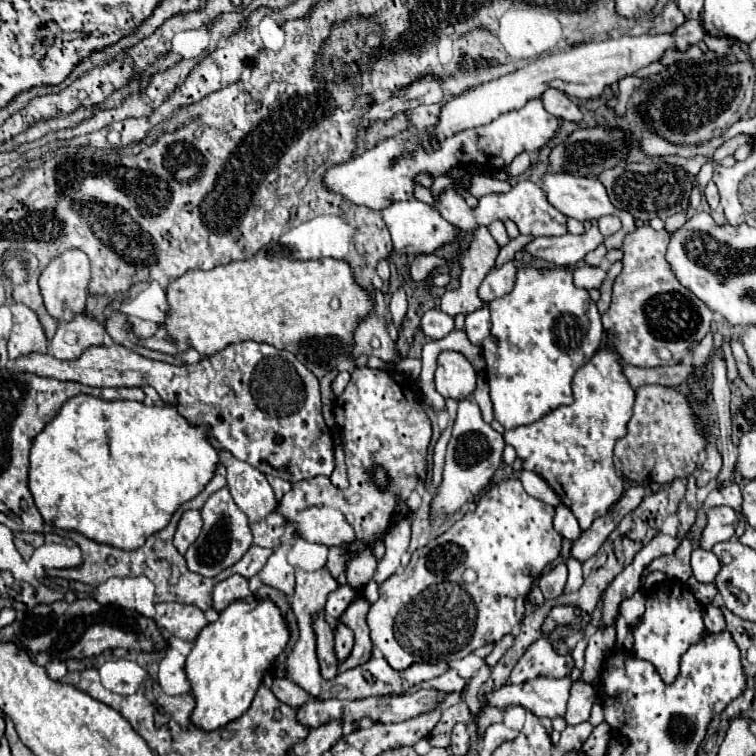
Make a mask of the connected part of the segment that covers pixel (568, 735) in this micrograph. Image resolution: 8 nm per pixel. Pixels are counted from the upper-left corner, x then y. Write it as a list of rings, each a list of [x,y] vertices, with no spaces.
[[[589,721],[579,723],[579,725],[567,725],[565,731],[561,733],[561,739],[559,739],[557,747],[561,751],[577,751],[587,741],[591,731],[593,731],[593,725]]]

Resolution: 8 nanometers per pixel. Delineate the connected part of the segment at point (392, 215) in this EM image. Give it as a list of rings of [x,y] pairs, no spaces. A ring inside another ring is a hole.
[[[413,199],[413,201],[395,201],[389,207],[385,207],[381,211],[381,215],[383,215],[383,221],[387,223],[387,229],[389,229],[391,237],[393,237],[393,249],[397,253],[403,253],[403,255],[433,253],[441,245],[451,243],[455,233],[457,233],[455,225],[449,225],[449,221],[445,221],[431,205],[421,203],[417,199]]]

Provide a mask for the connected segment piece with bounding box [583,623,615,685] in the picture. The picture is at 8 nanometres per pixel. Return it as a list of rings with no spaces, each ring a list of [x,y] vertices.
[[[615,623],[609,627],[595,629],[587,639],[585,649],[585,667],[583,667],[583,681],[593,683],[603,667],[603,657],[607,651],[615,647]]]

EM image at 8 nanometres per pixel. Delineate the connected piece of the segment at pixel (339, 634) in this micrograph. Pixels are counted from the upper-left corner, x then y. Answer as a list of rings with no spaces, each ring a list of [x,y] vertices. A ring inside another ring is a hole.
[[[337,623],[335,627],[335,655],[337,655],[337,661],[345,661],[349,657],[349,653],[353,651],[353,631],[343,625],[343,623]]]

